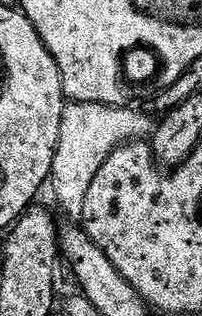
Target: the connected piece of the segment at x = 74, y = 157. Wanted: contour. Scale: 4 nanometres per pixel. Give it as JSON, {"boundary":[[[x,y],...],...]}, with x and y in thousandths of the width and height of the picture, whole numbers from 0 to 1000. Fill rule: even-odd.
{"boundary":[[[431,323],[327,329],[292,402],[292,453],[262,506],[252,598],[282,636],[347,674],[396,690],[421,655],[421,620],[510,516],[589,453],[624,443],[599,421],[599,370],[624,354],[599,339],[455,332]]]}

